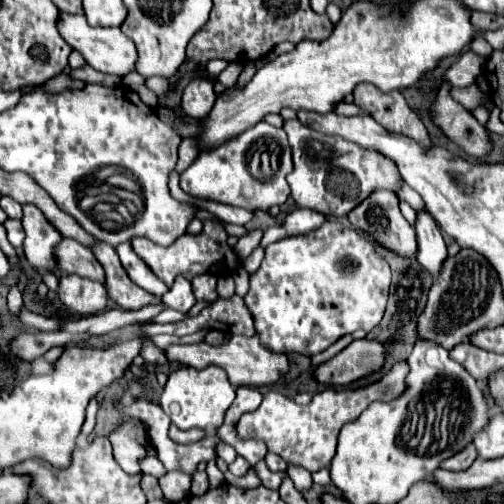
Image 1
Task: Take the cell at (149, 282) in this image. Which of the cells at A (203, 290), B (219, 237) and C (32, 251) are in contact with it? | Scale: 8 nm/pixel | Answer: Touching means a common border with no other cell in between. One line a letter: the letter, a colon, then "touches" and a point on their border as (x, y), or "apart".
A: apart
B: touches (148, 266)
C: apart

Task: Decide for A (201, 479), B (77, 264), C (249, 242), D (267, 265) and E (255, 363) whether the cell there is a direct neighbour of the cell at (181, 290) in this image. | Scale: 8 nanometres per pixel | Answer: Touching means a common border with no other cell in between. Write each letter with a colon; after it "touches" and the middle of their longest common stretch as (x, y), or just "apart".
A: apart
B: apart
C: apart
D: apart
E: apart

